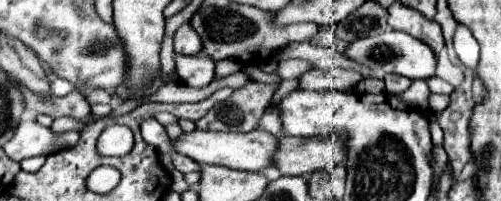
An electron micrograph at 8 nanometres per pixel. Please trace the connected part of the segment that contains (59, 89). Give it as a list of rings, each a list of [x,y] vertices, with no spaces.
[[[56,77],[56,79],[52,81],[52,85],[50,85],[50,93],[52,93],[52,95],[58,95],[58,97],[68,95],[70,91],[74,91],[72,83],[68,83],[66,79],[60,79],[60,77]]]

